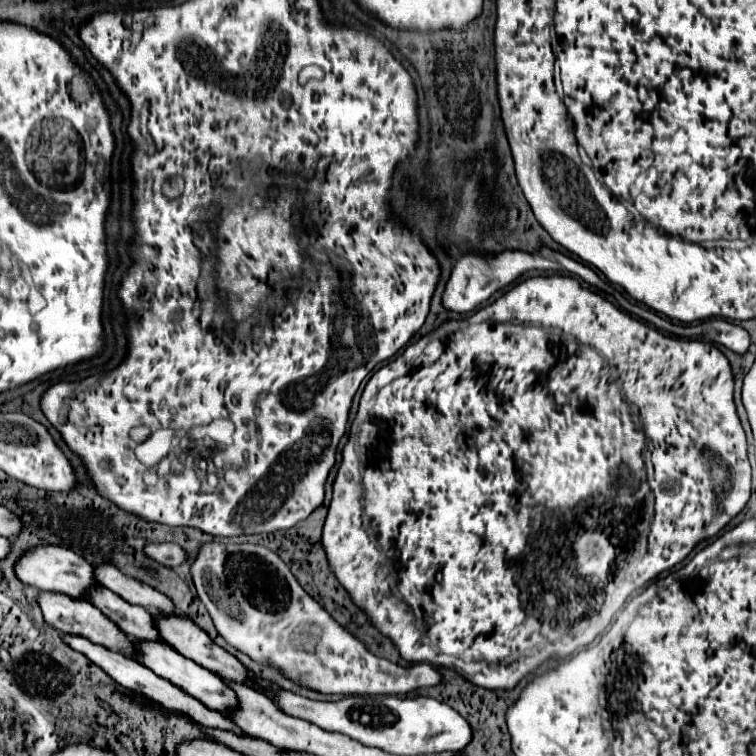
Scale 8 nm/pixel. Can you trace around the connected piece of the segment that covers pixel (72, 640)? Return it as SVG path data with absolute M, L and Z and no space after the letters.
M62 635L62 637L64 637L64 641L66 641L72 649L84 653L90 661L94 661L98 667L102 667L118 685L122 685L122 687L126 687L126 689L130 689L130 691L140 693L140 695L152 699L154 703L158 703L158 705L162 705L162 707L166 707L166 709L170 709L170 711L178 711L178 713L182 713L182 715L186 715L186 717L190 717L194 723L198 723L198 725L202 725L202 727L232 731L232 733L236 733L236 735L246 735L246 733L242 733L242 729L238 729L238 727L234 725L234 721L232 721L226 713L208 709L208 707L202 705L198 699L194 699L194 697L188 695L186 691L182 691L180 687L172 685L170 681L166 681L166 679L162 679L162 677L156 677L156 673L150 671L150 669L146 669L146 665L140 665L138 661L134 661L134 659L130 659L130 657L122 657L120 653L110 651L110 649L106 649L106 647L102 647L102 645L94 645L94 643L90 643L88 639L84 639L84 637L76 637L76 635Z

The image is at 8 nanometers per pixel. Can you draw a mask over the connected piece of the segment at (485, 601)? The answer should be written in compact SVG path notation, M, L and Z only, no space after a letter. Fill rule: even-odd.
M538 275L538 277L530 277L530 279L522 281L522 283L518 283L516 287L512 287L510 291L506 291L494 303L478 309L476 313L472 313L472 315L468 315L464 319L456 319L456 321L448 321L448 323L440 325L436 331L432 331L428 335L426 347L416 357L412 357L408 373L398 377L398 379L394 379L392 383L388 383L386 387L382 387L378 391L376 403L372 405L372 409L368 413L368 421L372 425L368 439L364 439L360 443L352 443L352 437L350 437L350 441L342 449L342 463L340 463L338 473L334 477L334 483L332 483L332 501L330 501L328 515L326 515L324 529L322 529L322 547L326 551L328 565L330 565L332 573L334 573L334 577L338 579L338 583L348 591L350 599L354 601L354 605L360 607L366 613L368 621L384 637L388 637L396 645L396 649L398 649L398 653L400 653L400 657L404 661L416 661L416 663L430 661L432 665L452 669L460 677L468 679L470 683L474 683L478 687L484 687L484 689L490 689L490 691L494 691L494 689L514 689L528 673L536 671L544 661L554 658L556 661L561 661L564 657L568 657L570 653L576 655L582 649L596 647L596 659L602 659L600 639L606 633L610 633L614 627L620 627L620 625L626 631L630 627L630 623L634 621L634 591L644 587L648 581L656 579L662 571L668 571L674 565L682 563L700 541L706 541L706 539L712 539L712 537L720 535L726 529L726 525L746 507L746 503L750 499L750 477L752 475L750 475L750 463L748 463L748 445L746 445L746 435L744 435L744 429L742 429L742 423L738 419L736 405L734 405L734 379L732 379L732 369L730 369L728 359L710 343L696 341L696 339L668 337L668 335L658 333L654 327L650 327L650 325L646 325L646 323L642 323L638 319L632 319L628 313L620 311L610 301L606 301L600 295L592 293L590 289L582 287L574 277L568 277L568 275L548 275L548 277ZM650 461L652 461L652 469L654 469L654 473L652 473L652 479L654 479L652 489L648 485L650 483L650 469L646 469L646 465ZM652 495L654 495L654 509L652 509L654 513L650 513L650 511L646 513L644 507L646 507L646 503L652 503L650 501Z

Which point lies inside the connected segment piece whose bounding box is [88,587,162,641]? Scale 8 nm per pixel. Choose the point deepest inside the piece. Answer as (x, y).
(139, 624)

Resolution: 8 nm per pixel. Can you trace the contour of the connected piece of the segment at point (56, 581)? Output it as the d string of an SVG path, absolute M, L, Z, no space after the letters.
M42 545L42 547L28 549L28 553L20 557L20 561L16 563L16 575L20 577L22 583L32 585L40 591L64 593L68 597L78 597L78 599L86 599L88 591L100 585L94 577L94 565L88 559L84 559L82 555L70 549L56 547L56 545Z

